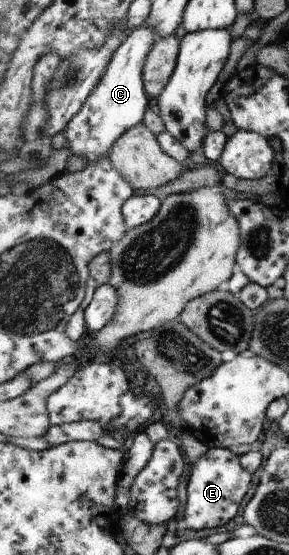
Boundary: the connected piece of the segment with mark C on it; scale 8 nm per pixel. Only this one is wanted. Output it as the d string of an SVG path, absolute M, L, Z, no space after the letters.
M150 24L134 28L126 40L114 51L105 74L96 89L87 99L80 113L65 128L70 152L85 157L91 164L102 155L108 156L113 144L126 131L138 126L145 119L149 108L149 97L145 93L144 70L150 51L159 37L157 29Z

